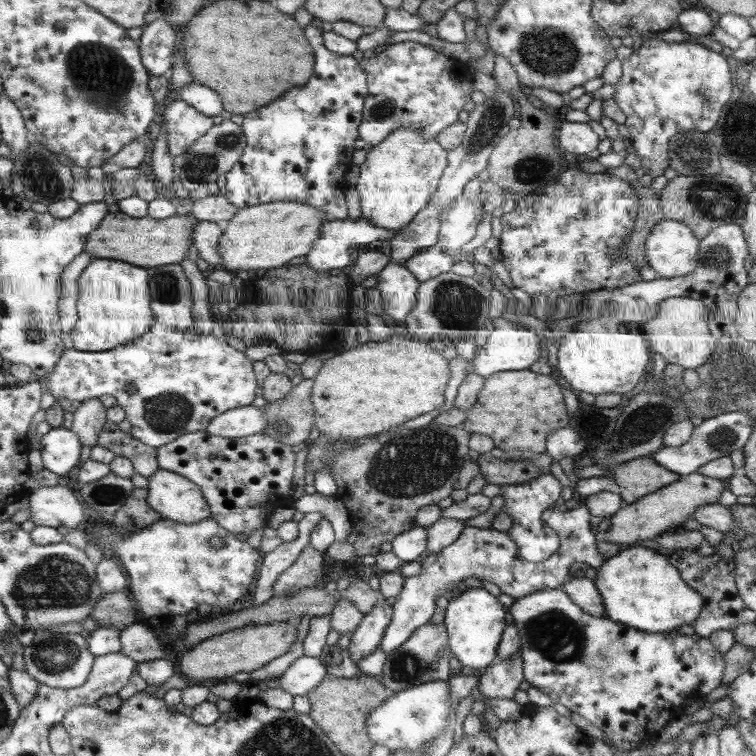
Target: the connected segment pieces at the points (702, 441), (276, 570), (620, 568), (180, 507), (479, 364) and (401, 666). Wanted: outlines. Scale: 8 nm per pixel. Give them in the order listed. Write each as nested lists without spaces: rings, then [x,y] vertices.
[[[736,411],[729,413],[719,413],[715,417],[703,420],[699,425],[694,426],[690,434],[690,439],[678,447],[661,447],[652,455],[652,459],[669,472],[679,474],[683,478],[687,474],[696,472],[706,462],[721,457],[729,457],[733,450],[740,450],[744,442],[748,439],[749,433],[754,425],[753,419],[749,415]]]
[[[319,512],[305,513],[304,520],[297,523],[298,535],[293,540],[282,542],[271,552],[264,554],[257,584],[250,598],[253,606],[262,606],[271,599],[274,595],[272,588],[277,577],[294,563],[302,548],[308,544],[310,530],[321,517],[322,514]]]
[[[641,545],[628,546],[602,561],[592,581],[608,620],[649,634],[693,624],[705,602],[681,580],[679,572],[669,566],[668,557]]]
[[[155,469],[155,472],[147,477],[147,504],[163,519],[177,521],[178,523],[191,524],[210,516],[209,505],[202,495],[201,489],[193,481],[187,480],[176,472],[167,469]]]
[[[492,319],[492,325],[493,328],[489,331],[485,344],[474,348],[474,356],[470,360],[473,374],[486,379],[489,375],[495,375],[501,371],[525,370],[540,358],[540,340],[537,340],[533,331],[515,328],[513,323],[509,324],[509,322],[501,322],[499,326],[498,319]]]
[[[428,623],[417,628],[406,643],[385,656],[385,664],[383,664],[379,680],[391,694],[435,680],[447,683],[450,672],[448,662],[452,654],[448,648],[448,637],[443,624]]]

